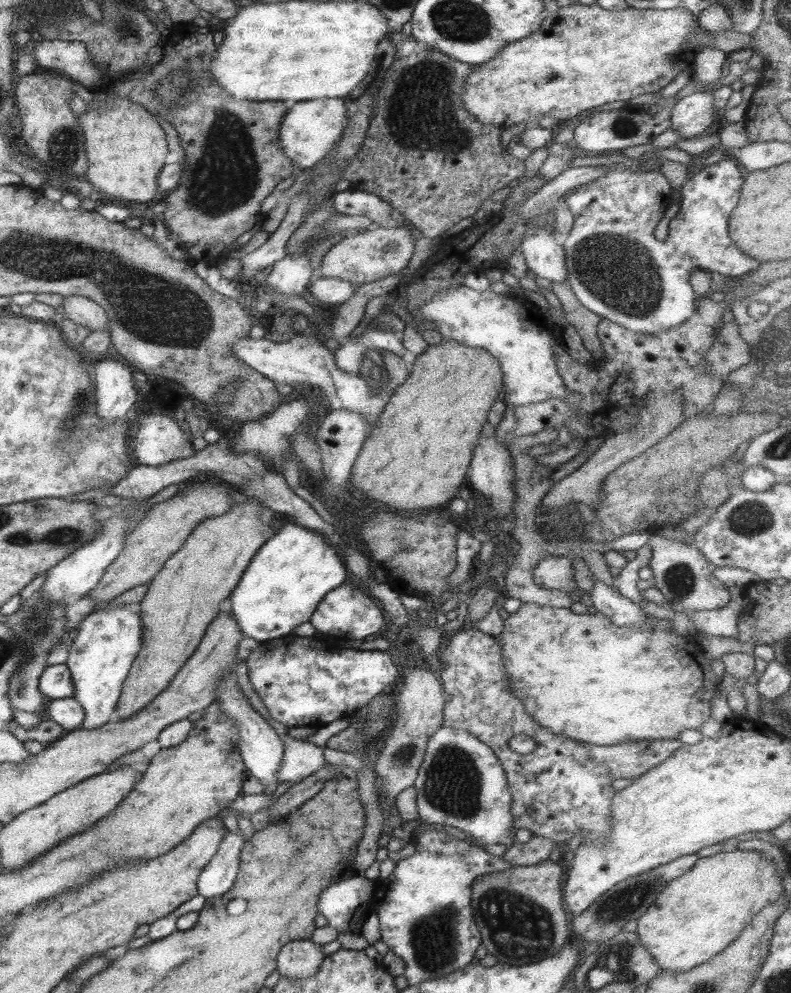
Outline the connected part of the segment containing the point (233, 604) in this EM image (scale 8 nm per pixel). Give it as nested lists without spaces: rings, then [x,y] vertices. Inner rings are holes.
[[[287,520],[279,523],[273,536],[251,557],[247,568],[238,580],[239,585],[233,589],[226,600],[226,608],[229,616],[235,620],[237,628],[241,630],[243,637],[253,638],[257,642],[279,638],[289,635],[295,625],[307,622],[319,600],[329,592],[337,588],[345,580],[346,568],[340,556],[340,552],[331,547],[325,540],[325,536],[307,530],[299,526],[297,522]]]

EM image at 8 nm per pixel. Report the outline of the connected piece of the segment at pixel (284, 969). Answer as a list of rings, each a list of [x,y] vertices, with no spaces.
[[[310,940],[291,941],[279,949],[274,970],[279,973],[279,977],[309,977],[319,969],[323,957],[325,954],[321,951],[321,945]]]

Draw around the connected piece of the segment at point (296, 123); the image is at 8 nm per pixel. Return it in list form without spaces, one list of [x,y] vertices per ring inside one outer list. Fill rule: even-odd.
[[[321,98],[321,100],[295,102],[287,110],[287,114],[283,115],[283,120],[279,125],[279,146],[295,168],[310,170],[325,157],[330,145],[341,137],[345,123],[347,123],[347,118],[345,118],[343,98],[333,98],[333,100]]]

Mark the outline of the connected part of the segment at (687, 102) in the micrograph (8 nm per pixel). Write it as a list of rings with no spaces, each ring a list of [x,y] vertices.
[[[709,85],[707,90],[684,96],[669,107],[670,130],[677,132],[681,139],[700,135],[713,122],[715,111],[718,110],[712,105],[713,92],[717,88],[716,85]]]

